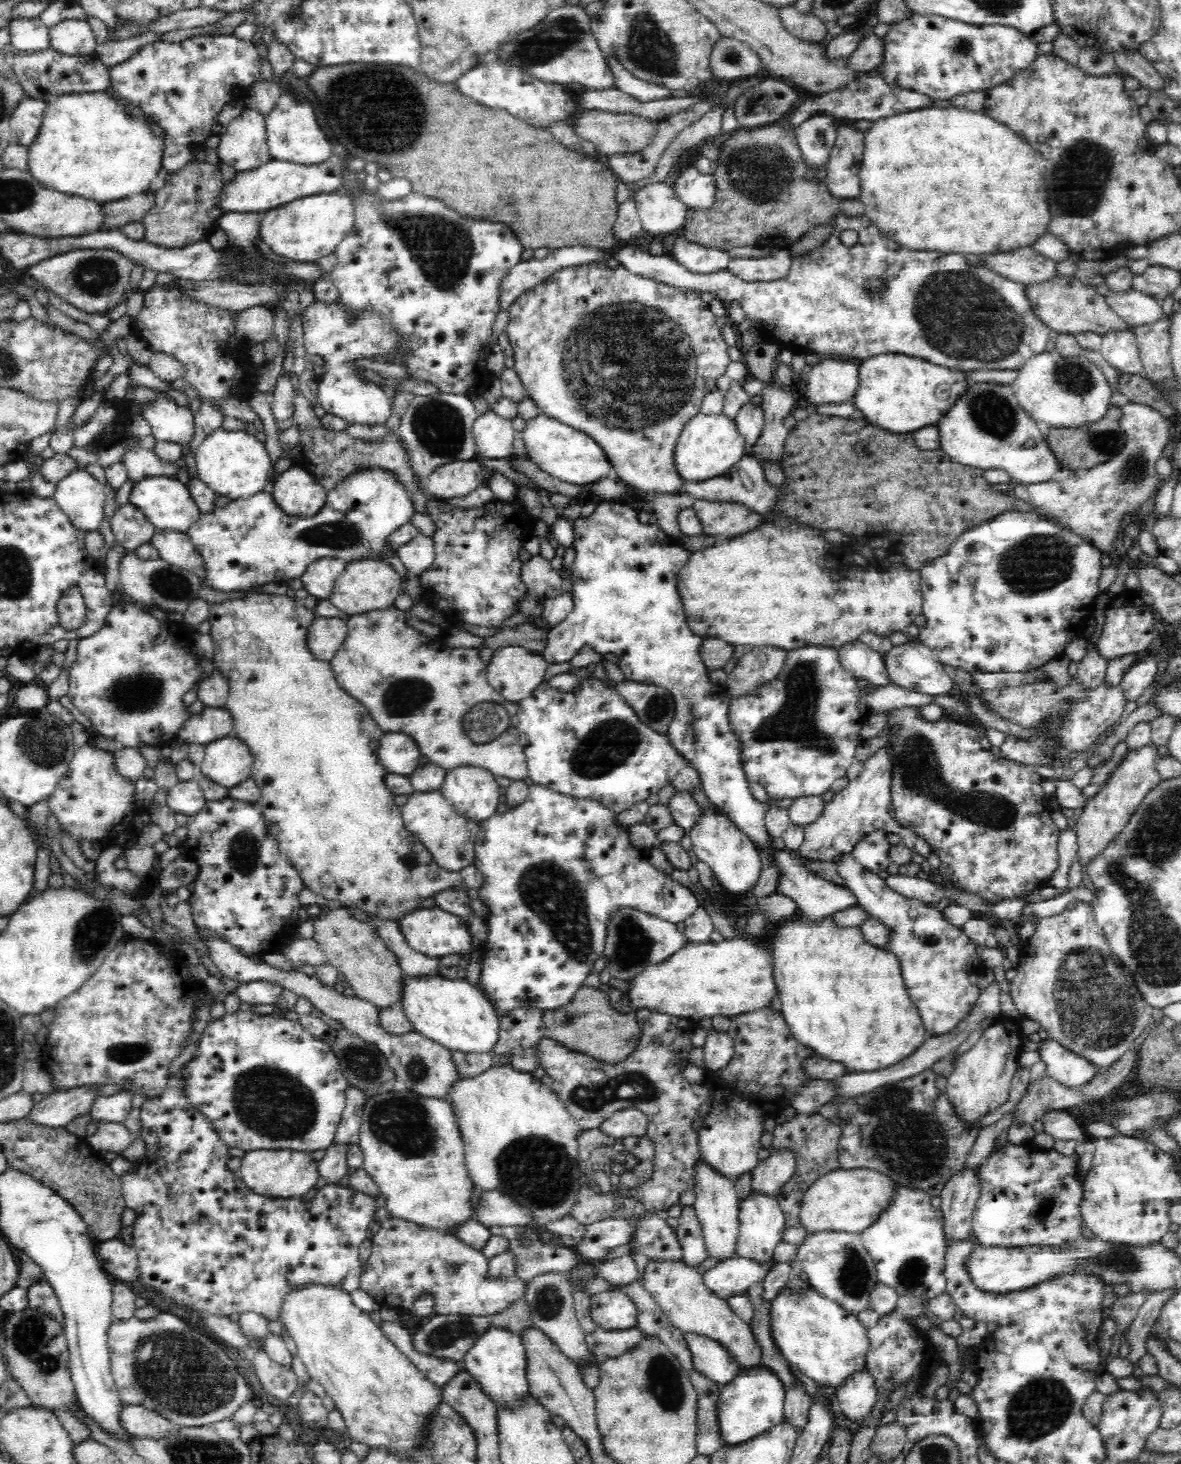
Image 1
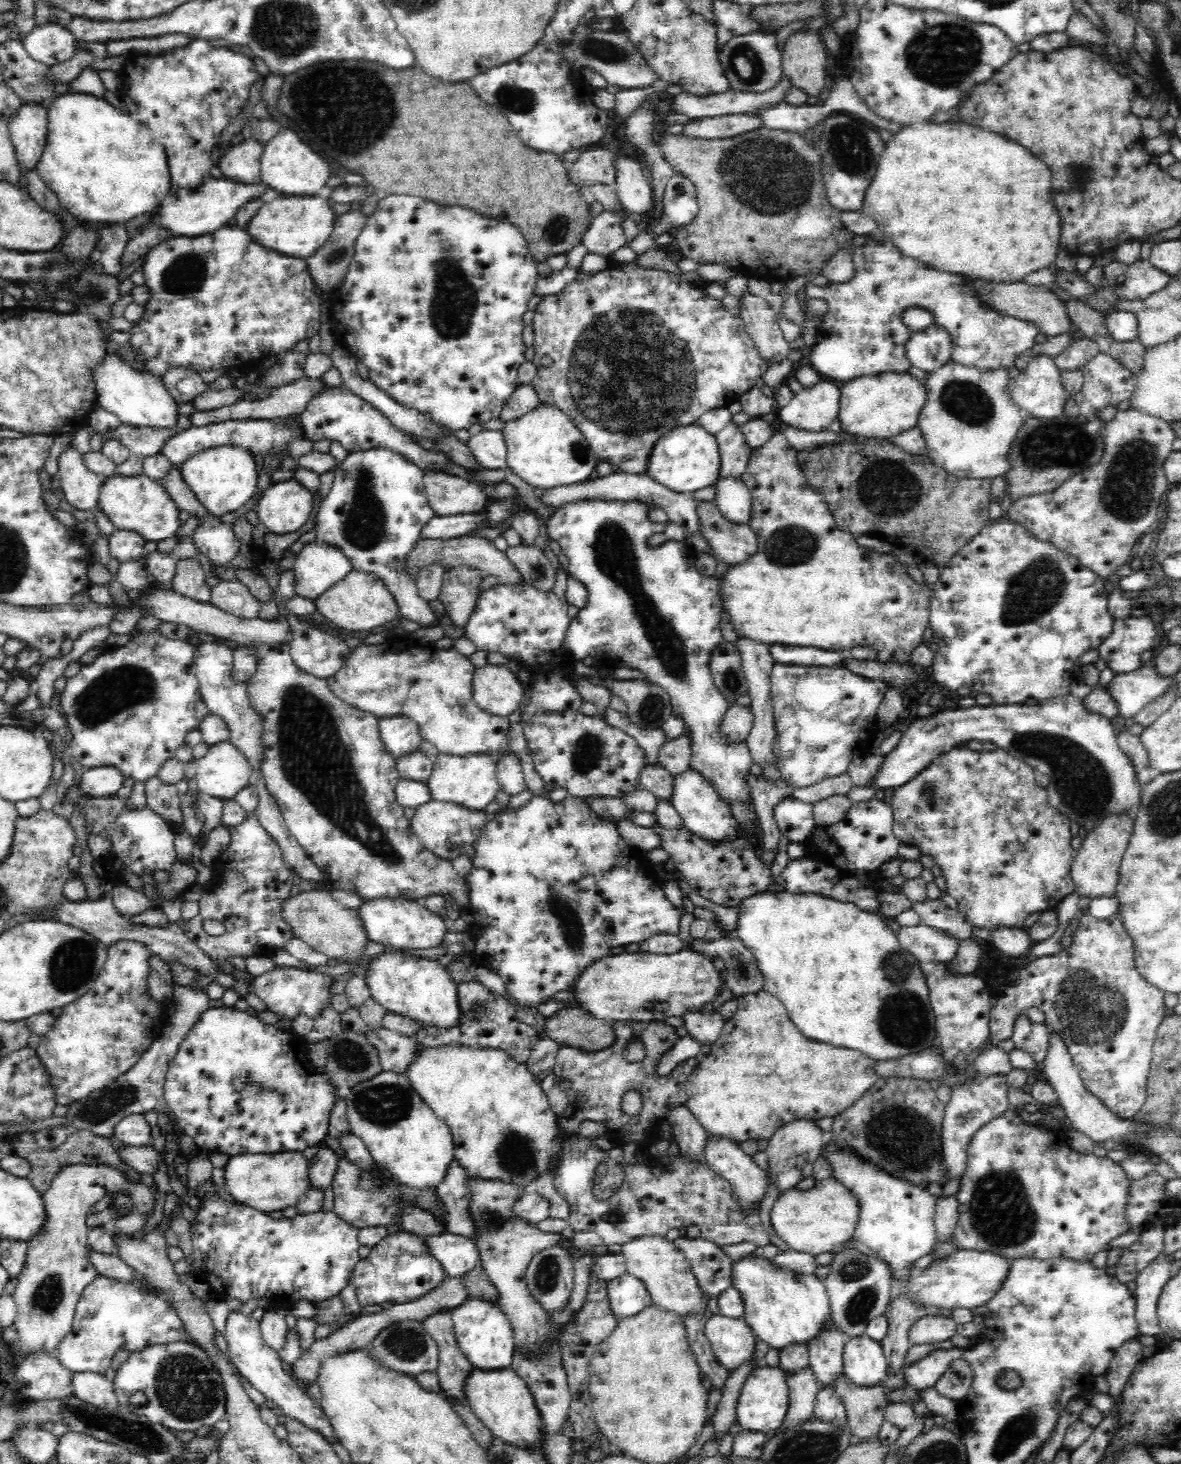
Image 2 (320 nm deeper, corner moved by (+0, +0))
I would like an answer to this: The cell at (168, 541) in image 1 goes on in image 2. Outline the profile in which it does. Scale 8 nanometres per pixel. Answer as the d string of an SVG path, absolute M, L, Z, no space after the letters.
M238 579L233 581L221 580L218 585L213 586L210 603L220 610L242 619L260 618L260 601Z

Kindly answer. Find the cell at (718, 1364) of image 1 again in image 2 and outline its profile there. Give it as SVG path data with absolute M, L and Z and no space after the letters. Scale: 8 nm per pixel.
M711 1315L705 1335L718 1362L729 1372L749 1362L756 1350L757 1338L744 1319Z

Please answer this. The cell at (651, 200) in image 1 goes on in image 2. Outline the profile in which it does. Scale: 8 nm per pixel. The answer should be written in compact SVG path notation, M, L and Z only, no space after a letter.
M617 152L614 156L615 183L612 187L623 208L629 212L648 212L652 204L652 190L644 178L647 172L642 172L636 158L632 160Z

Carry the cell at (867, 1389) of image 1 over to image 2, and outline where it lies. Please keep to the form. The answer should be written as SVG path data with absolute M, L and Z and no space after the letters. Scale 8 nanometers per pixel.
M866 1333L844 1337L843 1370L846 1379L857 1386L877 1385L887 1376L888 1367L881 1342L872 1340Z

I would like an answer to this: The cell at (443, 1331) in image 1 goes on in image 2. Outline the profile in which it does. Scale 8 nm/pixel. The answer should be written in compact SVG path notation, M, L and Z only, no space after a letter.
M396 1320L386 1324L376 1336L368 1342L364 1351L376 1360L381 1368L393 1370L400 1376L415 1378L420 1374L437 1372L439 1366L438 1348L434 1339L417 1320Z

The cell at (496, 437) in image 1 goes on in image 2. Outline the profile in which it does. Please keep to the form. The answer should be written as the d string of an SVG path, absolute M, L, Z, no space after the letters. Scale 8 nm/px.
M482 430L471 436L466 446L470 449L472 458L478 461L480 468L496 470L506 466L506 443L502 437L502 432Z

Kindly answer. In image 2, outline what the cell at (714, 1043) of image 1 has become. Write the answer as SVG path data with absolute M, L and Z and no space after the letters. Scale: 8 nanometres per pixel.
M696 1010L696 1012L682 1012L682 1021L684 1021L684 1029L687 1035L702 1044L713 1042L719 1038L724 1030L726 1019L716 1011L704 1012Z

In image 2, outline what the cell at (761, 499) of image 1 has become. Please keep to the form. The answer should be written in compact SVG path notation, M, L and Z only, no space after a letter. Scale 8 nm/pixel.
M718 479L714 502L724 519L749 524L752 499L742 479Z

